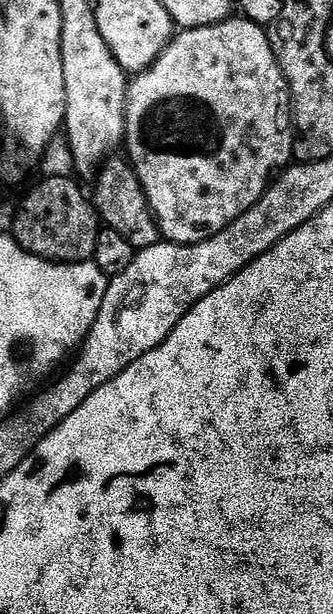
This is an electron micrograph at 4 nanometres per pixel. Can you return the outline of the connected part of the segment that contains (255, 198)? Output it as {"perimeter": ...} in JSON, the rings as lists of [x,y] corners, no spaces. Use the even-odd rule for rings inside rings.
{"perimeter":[[[232,16],[224,22],[192,30],[180,29],[161,52],[158,60],[149,69],[134,75],[127,83],[126,157],[149,200],[151,211],[159,225],[160,235],[166,241],[175,242],[179,246],[192,246],[209,240],[214,234],[220,234],[226,226],[236,222],[245,212],[249,212],[249,208],[256,206],[267,193],[276,175],[292,161],[296,141],[296,135],[293,133],[291,90],[287,87],[277,56],[273,52],[270,40],[267,39],[267,30],[242,16]]]}

